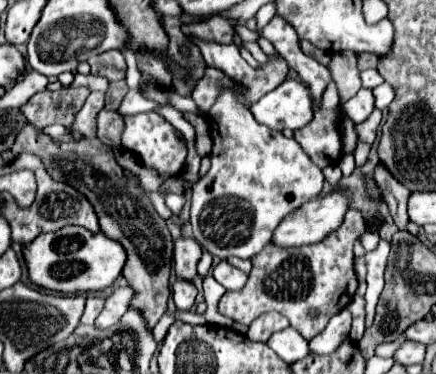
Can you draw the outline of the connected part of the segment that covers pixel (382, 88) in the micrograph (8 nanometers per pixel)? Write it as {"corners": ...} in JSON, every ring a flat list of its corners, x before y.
{"corners":[[388,83,378,85,372,93,374,93,374,103,376,103,376,107,378,107,378,109,388,107,388,105,390,105,390,101,394,99,394,89,392,89]]}

